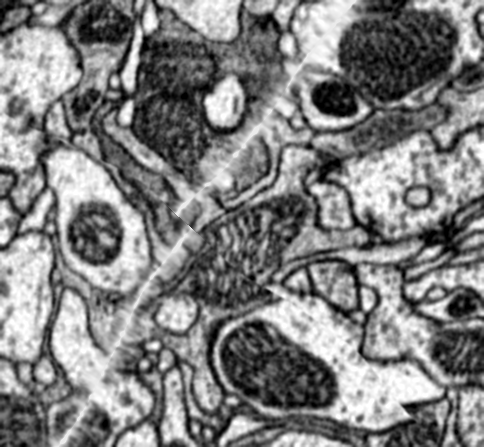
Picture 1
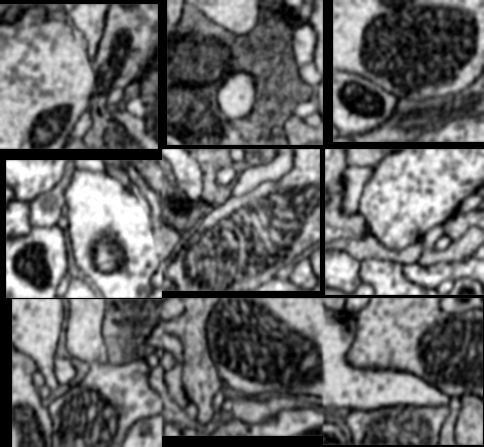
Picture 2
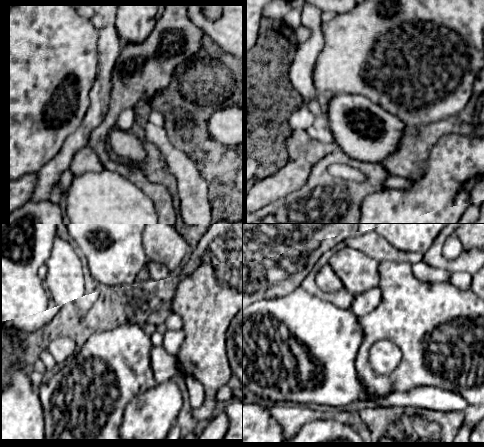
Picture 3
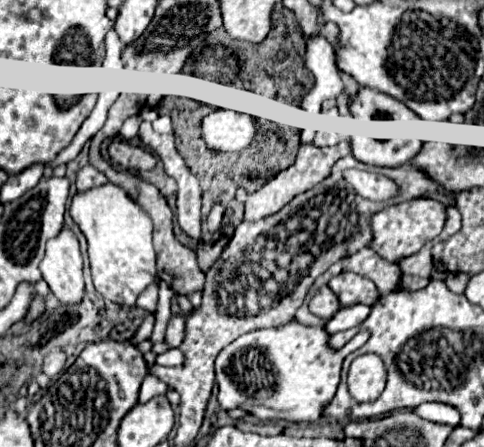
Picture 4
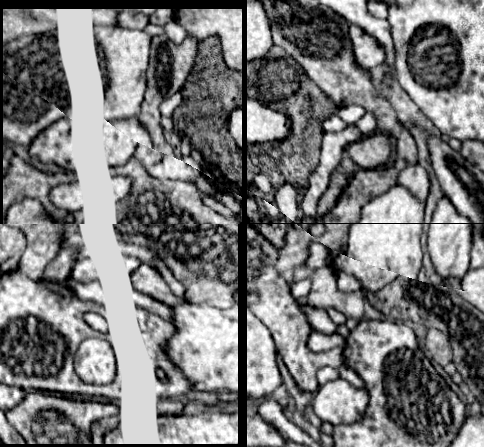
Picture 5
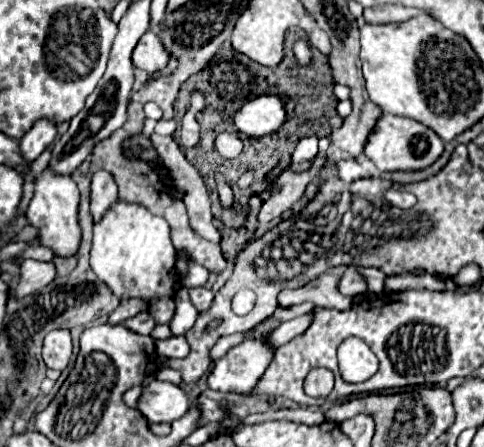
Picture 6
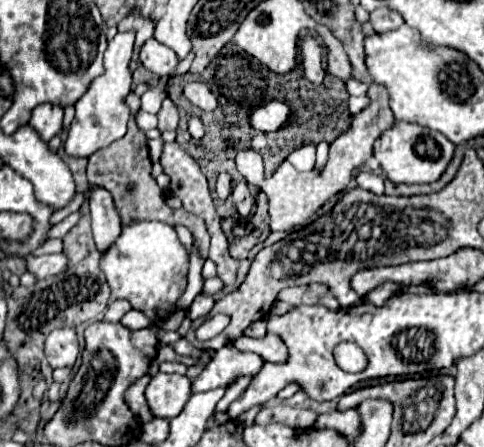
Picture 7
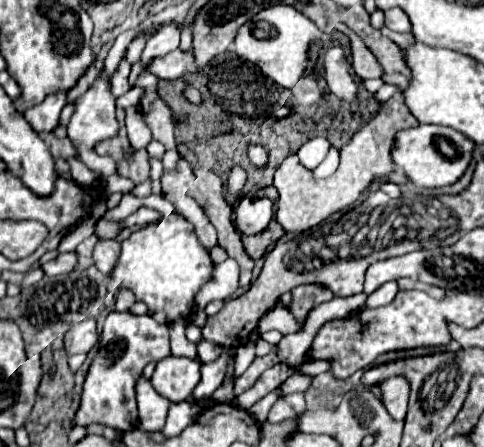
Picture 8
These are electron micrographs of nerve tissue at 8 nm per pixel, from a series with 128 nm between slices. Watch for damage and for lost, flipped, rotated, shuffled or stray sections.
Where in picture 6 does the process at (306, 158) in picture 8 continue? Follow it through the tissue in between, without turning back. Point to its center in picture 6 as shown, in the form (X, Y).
(306, 151)

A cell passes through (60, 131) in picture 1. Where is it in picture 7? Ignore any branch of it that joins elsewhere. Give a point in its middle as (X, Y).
(106, 223)

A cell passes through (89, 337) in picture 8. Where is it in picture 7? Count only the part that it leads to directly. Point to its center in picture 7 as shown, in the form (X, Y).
(62, 348)

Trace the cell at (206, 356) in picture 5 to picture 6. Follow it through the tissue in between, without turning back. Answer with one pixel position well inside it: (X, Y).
(237, 373)

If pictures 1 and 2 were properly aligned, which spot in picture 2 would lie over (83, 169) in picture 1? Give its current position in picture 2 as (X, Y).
(86, 177)

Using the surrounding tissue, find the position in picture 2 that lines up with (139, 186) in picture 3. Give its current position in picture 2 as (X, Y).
(139, 179)

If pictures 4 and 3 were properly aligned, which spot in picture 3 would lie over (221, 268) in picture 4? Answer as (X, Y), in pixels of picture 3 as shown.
(216, 243)

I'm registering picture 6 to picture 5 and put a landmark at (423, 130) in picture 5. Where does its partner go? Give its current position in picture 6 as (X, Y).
(86, 129)

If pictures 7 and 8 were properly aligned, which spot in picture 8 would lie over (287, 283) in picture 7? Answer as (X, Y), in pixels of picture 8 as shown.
(293, 277)

